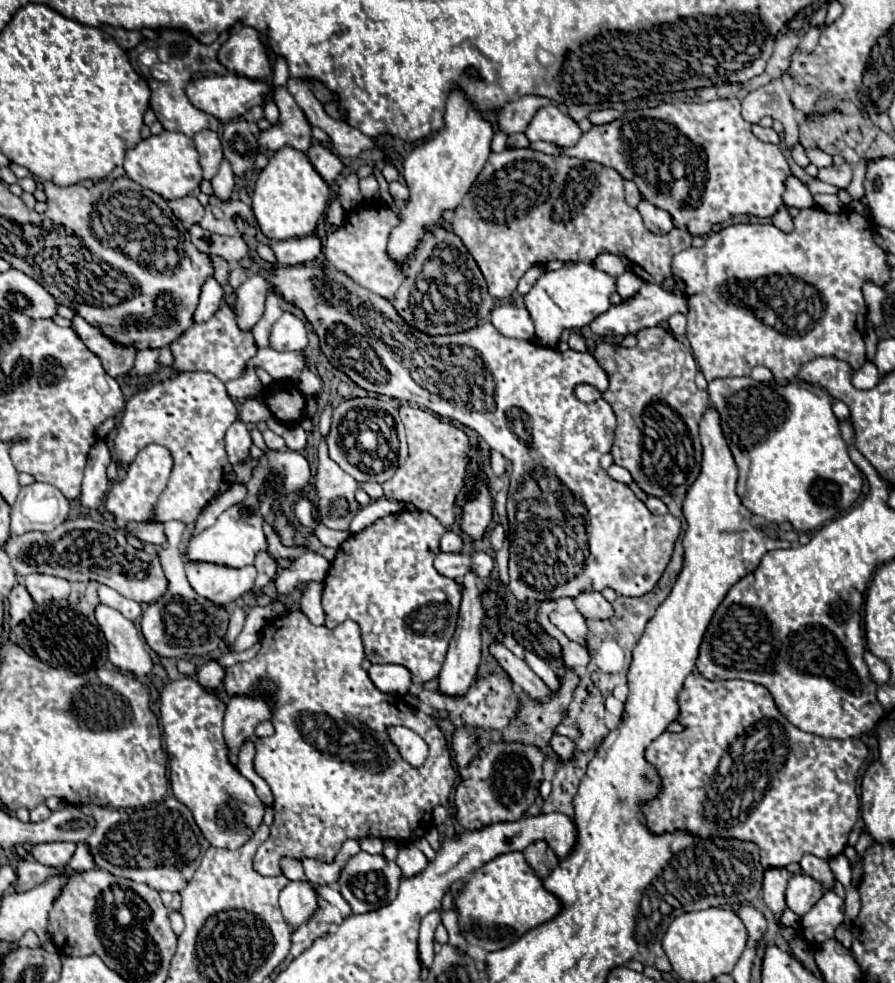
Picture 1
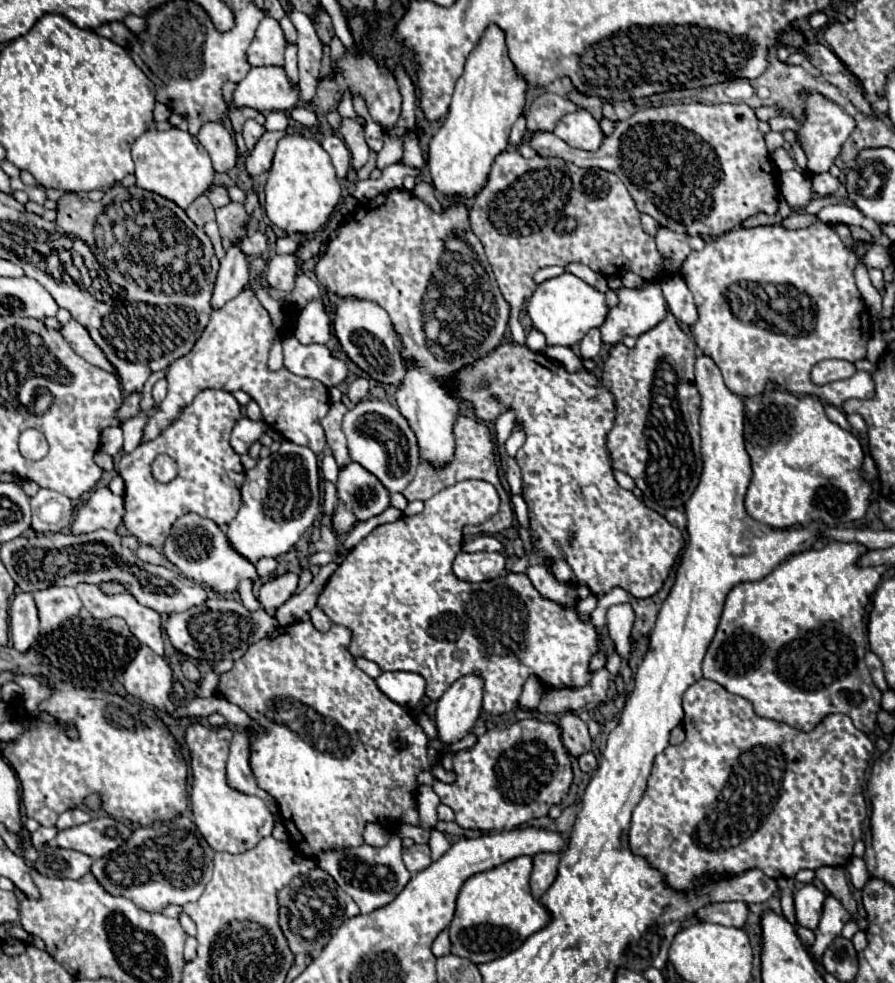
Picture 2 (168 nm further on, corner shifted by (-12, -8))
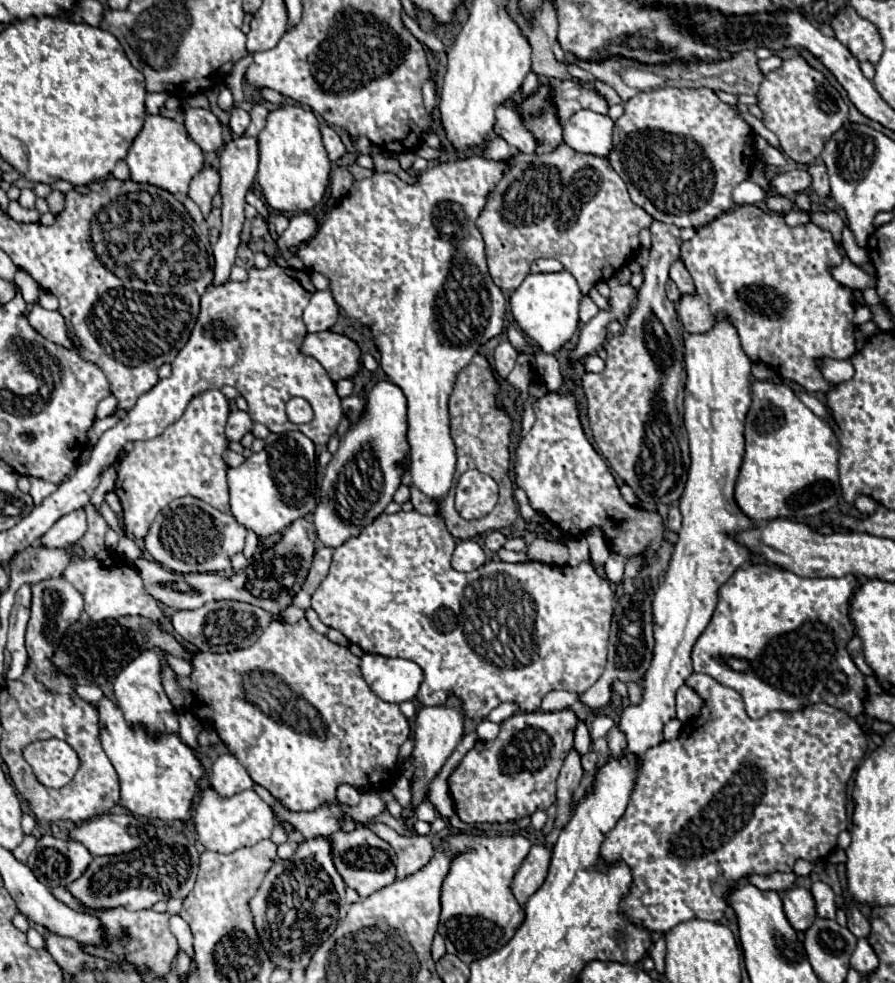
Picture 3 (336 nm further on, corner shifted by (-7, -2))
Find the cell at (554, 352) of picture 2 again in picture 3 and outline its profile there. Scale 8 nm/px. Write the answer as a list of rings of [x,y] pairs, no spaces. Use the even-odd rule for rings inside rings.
[[[589,355],[589,357],[585,357],[583,367],[585,367],[585,371],[601,373],[601,369],[605,369],[605,361],[603,361],[599,355]]]

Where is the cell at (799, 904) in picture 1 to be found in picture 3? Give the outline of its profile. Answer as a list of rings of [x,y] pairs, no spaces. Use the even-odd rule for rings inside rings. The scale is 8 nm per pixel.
[[[793,887],[793,889],[785,891],[783,909],[795,931],[807,931],[809,925],[817,917],[815,901],[813,901],[809,889],[803,889],[803,887]]]

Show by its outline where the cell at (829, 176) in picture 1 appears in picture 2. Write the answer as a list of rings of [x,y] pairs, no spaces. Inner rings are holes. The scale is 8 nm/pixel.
[[[820,173],[820,175],[814,175],[812,177],[812,191],[818,193],[818,195],[832,195],[836,189],[838,189],[840,181],[838,177],[830,175],[830,173]]]

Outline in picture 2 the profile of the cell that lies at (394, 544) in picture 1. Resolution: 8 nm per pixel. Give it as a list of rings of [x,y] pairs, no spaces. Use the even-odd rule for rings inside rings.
[[[462,481],[456,483],[454,487],[446,487],[444,491],[440,491],[438,495],[434,495],[432,499],[428,499],[424,503],[424,511],[420,515],[412,515],[412,517],[400,517],[394,523],[386,523],[386,525],[378,525],[368,537],[364,537],[348,555],[346,559],[338,565],[338,569],[334,571],[334,575],[328,579],[322,595],[318,597],[318,607],[330,617],[332,623],[336,625],[344,625],[354,633],[354,639],[350,643],[350,653],[354,657],[364,657],[368,661],[374,661],[382,671],[416,671],[418,675],[422,675],[426,679],[426,697],[438,701],[442,697],[442,693],[462,675],[468,673],[480,673],[484,677],[484,709],[492,715],[502,715],[506,711],[510,711],[522,693],[522,687],[528,679],[528,675],[536,675],[544,685],[550,687],[582,687],[590,681],[592,673],[588,671],[588,661],[590,657],[598,651],[598,641],[596,641],[596,629],[590,621],[580,621],[576,615],[576,609],[562,609],[560,605],[546,601],[538,595],[538,591],[532,587],[530,579],[526,575],[516,575],[516,573],[508,573],[506,577],[496,577],[492,581],[484,581],[484,583],[464,583],[460,581],[454,573],[452,573],[452,561],[454,557],[460,553],[462,547],[462,527],[468,525],[476,525],[486,521],[488,517],[492,517],[498,511],[498,493],[496,489],[486,483],[486,481]]]

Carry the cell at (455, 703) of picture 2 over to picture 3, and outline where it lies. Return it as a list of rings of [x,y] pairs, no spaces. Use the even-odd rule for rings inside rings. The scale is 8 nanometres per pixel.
[[[449,697],[443,707],[421,707],[415,717],[415,733],[413,733],[413,753],[411,753],[411,763],[413,763],[413,777],[409,781],[411,787],[411,805],[403,807],[403,819],[409,819],[415,815],[417,805],[427,801],[427,787],[429,783],[437,777],[453,749],[463,737],[463,715],[461,715],[461,703],[455,697]]]

